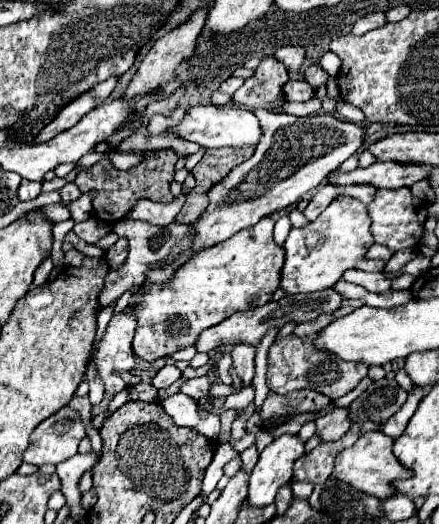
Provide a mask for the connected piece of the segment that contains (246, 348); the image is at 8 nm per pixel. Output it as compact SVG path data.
M236 344L232 348L232 360L234 360L234 370L236 374L244 380L244 384L250 384L254 376L254 354L256 348L250 344Z

